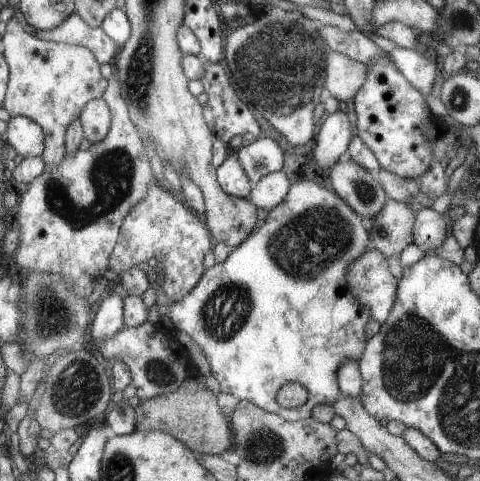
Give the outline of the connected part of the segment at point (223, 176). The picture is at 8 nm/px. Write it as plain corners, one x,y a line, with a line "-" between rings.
229,151
226,160
219,167
219,184
222,186
223,192
228,195
245,199
249,197
255,186
246,177
238,158
236,158
236,153
232,151

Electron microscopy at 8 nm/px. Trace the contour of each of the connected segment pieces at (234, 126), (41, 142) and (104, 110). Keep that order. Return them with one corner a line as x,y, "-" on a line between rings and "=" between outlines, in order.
209,62
204,64
204,76
199,80
204,85
204,92
208,95
208,102
204,104
205,114
209,124
212,124
216,139
228,145
230,140
238,135
243,139
243,144
248,145
259,139
260,124
254,118
250,106
236,94
237,88
230,82
231,76
228,74
226,63
=
24,116
10,118
4,142
22,157
41,156
46,150
46,134
42,126
=
102,97
90,100
79,120
86,140
100,143
111,131
111,108

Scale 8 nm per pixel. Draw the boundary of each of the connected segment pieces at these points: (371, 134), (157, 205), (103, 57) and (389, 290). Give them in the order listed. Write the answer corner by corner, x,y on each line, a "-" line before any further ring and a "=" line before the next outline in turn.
388,56
376,58
374,64
366,66
366,80
354,94
357,136
374,153
381,169
401,178
423,176
435,160
432,142
423,133
423,125
432,116
427,98
406,80
=
154,180
148,188
148,195
131,209
123,221
119,243
112,252
108,270
119,275
137,265
143,268
152,265
160,271
164,294
169,298
169,304
173,305
183,300
203,279
202,260
212,244
206,226
198,220
191,206
176,200
=
73,13
56,28
37,29
36,38
46,41
81,45
92,50
98,64
113,63
120,47
101,27
88,26
77,14
=
369,249
351,265
347,285
360,304
371,312
371,319
384,323
398,299
398,280
392,276
386,256

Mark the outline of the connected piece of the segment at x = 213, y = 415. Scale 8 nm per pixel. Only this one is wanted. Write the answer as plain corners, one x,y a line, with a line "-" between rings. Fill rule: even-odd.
197,373
171,394
140,400
135,409
135,429
170,434
197,454
221,455
230,446
231,426
228,426
228,420
222,414
216,396
208,388
202,388
206,386
205,379

